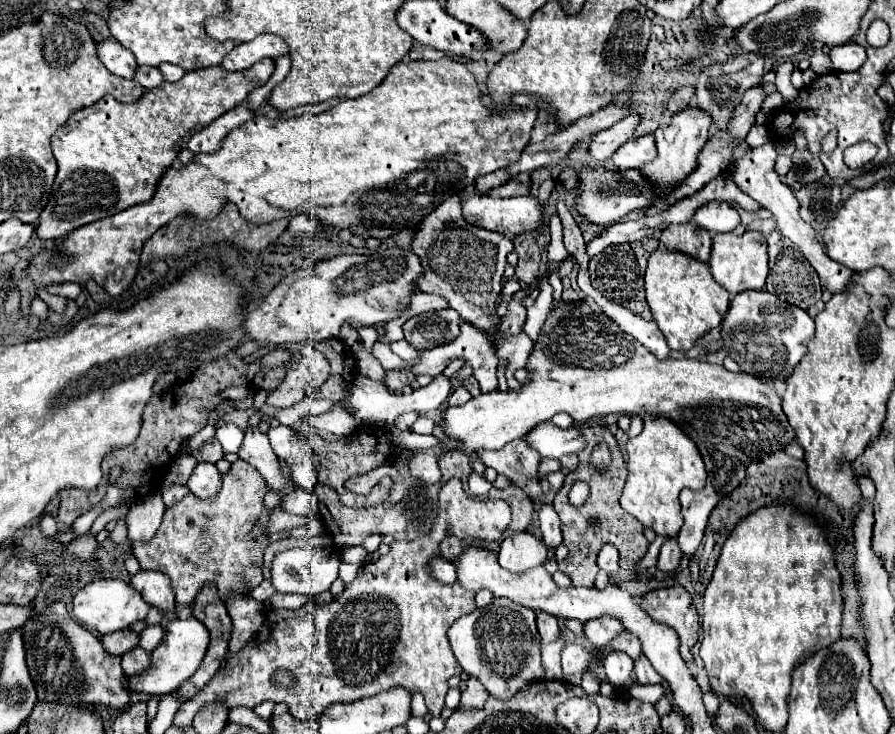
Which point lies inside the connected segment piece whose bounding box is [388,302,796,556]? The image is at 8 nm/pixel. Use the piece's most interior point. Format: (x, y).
(589, 367)

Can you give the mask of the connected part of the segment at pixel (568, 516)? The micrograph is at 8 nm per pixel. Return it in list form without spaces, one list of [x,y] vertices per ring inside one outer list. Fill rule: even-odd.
[[[582,424],[580,434],[586,438],[586,446],[584,446],[584,450],[578,452],[578,466],[576,466],[576,470],[572,470],[566,476],[566,482],[564,482],[562,490],[556,494],[552,506],[562,520],[562,536],[564,536],[564,544],[568,548],[568,556],[562,562],[558,562],[558,570],[562,570],[572,580],[574,586],[592,588],[596,574],[598,574],[598,566],[594,566],[594,560],[596,560],[596,554],[602,544],[616,546],[620,552],[622,570],[634,572],[636,564],[644,558],[644,554],[648,550],[648,540],[642,534],[644,526],[634,516],[630,516],[626,510],[622,510],[622,506],[620,506],[620,496],[622,496],[622,488],[624,488],[624,482],[628,476],[628,468],[622,458],[616,436],[606,426],[598,426],[598,424]],[[594,442],[606,442],[608,448],[612,450],[612,464],[602,474],[588,466],[588,458],[590,458]],[[574,480],[584,480],[590,486],[590,496],[584,502],[584,506],[580,506],[580,508],[574,508],[568,504],[568,486]]]

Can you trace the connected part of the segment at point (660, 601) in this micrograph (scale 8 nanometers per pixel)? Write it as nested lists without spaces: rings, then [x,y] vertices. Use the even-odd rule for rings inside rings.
[[[682,586],[652,590],[642,600],[644,612],[660,624],[674,628],[680,636],[680,656],[692,660],[692,646],[698,642],[698,612],[692,596]]]

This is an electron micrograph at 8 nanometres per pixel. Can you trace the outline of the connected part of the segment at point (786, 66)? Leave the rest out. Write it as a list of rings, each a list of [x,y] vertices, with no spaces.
[[[784,62],[782,66],[776,68],[776,80],[774,80],[774,84],[776,84],[778,92],[784,96],[784,104],[786,104],[786,102],[792,102],[792,98],[798,96],[798,90],[796,90],[796,88],[792,86],[792,82],[790,82],[792,70],[794,70],[792,62]]]

